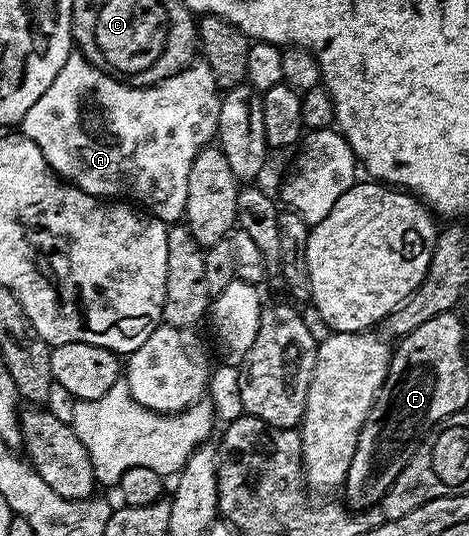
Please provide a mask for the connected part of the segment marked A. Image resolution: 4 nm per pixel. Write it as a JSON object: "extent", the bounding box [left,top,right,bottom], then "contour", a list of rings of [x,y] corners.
{"extent":[19,53,222,225],"contour":[[[80,53],[70,55],[68,61],[63,65],[63,69],[59,69],[59,77],[55,77],[55,81],[51,81],[47,93],[43,93],[43,97],[39,97],[39,101],[35,101],[35,105],[31,105],[31,109],[27,109],[27,113],[22,117],[19,124],[20,130],[31,141],[35,141],[35,145],[39,145],[39,149],[43,153],[45,160],[50,163],[53,170],[62,179],[72,183],[73,186],[79,189],[83,189],[88,195],[116,197],[121,201],[129,200],[134,204],[140,205],[142,208],[148,209],[157,219],[163,220],[166,225],[180,224],[185,217],[187,189],[189,188],[189,178],[191,177],[193,162],[197,160],[197,155],[201,150],[214,142],[217,126],[219,125],[219,109],[221,108],[222,92],[217,86],[215,77],[206,63],[203,61],[194,61],[188,67],[184,67],[181,71],[177,71],[171,77],[167,77],[163,81],[153,84],[151,87],[142,87],[140,85],[128,87],[125,84],[128,82],[117,82],[121,84],[113,82],[117,81],[115,81],[114,76],[108,70],[93,66]]]}

